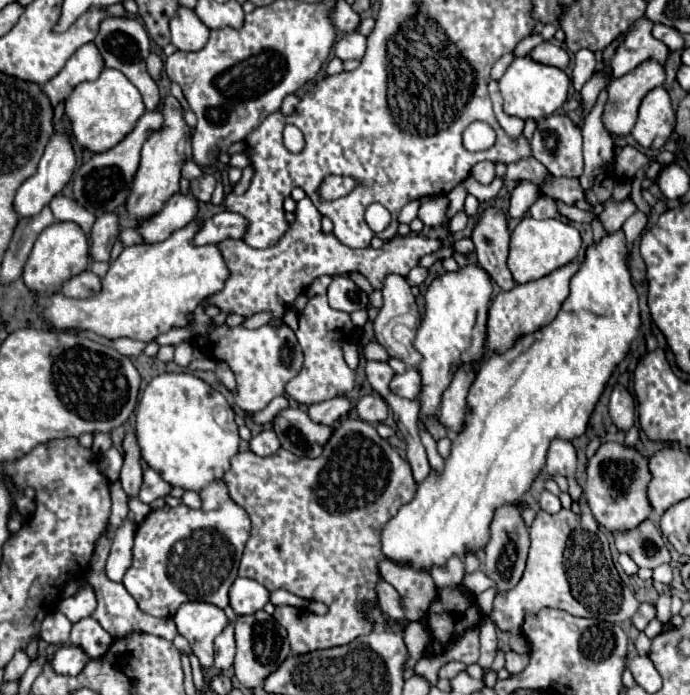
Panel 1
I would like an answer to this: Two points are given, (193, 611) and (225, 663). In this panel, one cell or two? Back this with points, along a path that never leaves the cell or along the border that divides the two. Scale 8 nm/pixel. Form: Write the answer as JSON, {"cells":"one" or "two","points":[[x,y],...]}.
{"cells":"two","points":[[213,668],[215,656],[214,640],[216,639],[216,636],[218,636],[218,634],[221,634],[222,630],[224,630],[224,628],[230,623]]}

